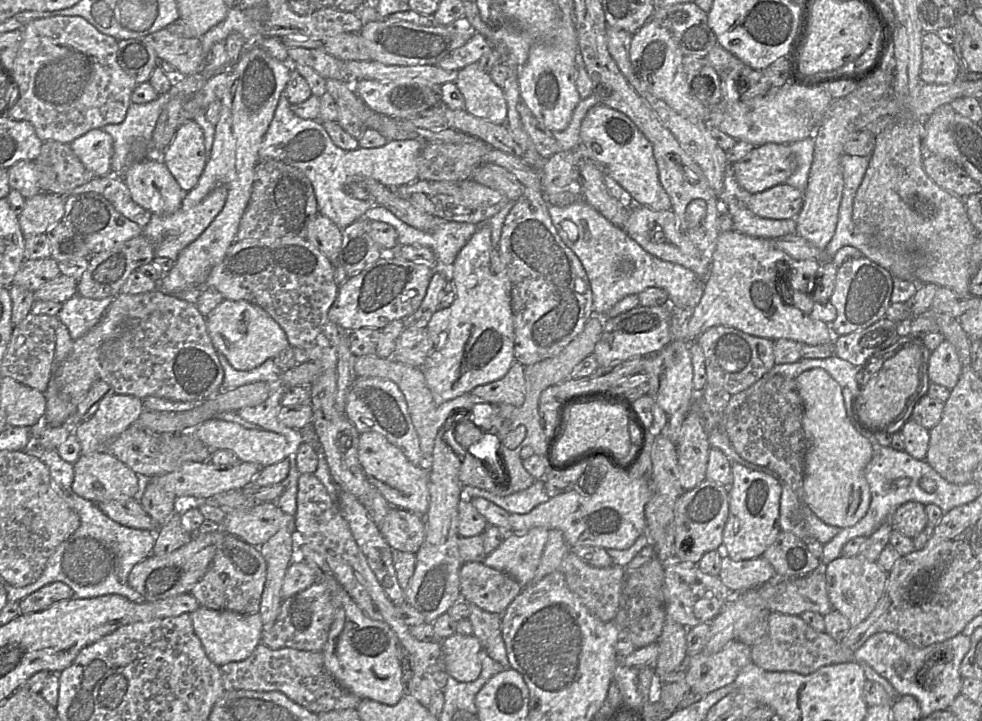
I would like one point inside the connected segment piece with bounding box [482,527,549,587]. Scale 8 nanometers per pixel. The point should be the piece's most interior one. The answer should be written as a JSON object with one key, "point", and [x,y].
{"point":[519,555]}

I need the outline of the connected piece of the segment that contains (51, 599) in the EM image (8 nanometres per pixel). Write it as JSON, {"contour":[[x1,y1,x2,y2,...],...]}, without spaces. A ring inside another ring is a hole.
{"contour":[[63,582,47,584,19,601,21,614,39,612,53,603,71,599,73,590]]}

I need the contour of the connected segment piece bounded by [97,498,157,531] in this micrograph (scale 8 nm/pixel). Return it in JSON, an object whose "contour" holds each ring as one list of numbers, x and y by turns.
{"contour":[[137,498,98,503,99,509,113,521,134,529,156,531,157,527]]}

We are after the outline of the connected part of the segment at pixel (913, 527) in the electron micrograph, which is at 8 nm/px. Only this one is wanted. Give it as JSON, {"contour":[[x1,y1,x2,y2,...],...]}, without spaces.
{"contour":[[906,502,895,510,889,522,893,530,913,539,927,526,925,506,919,502]]}

